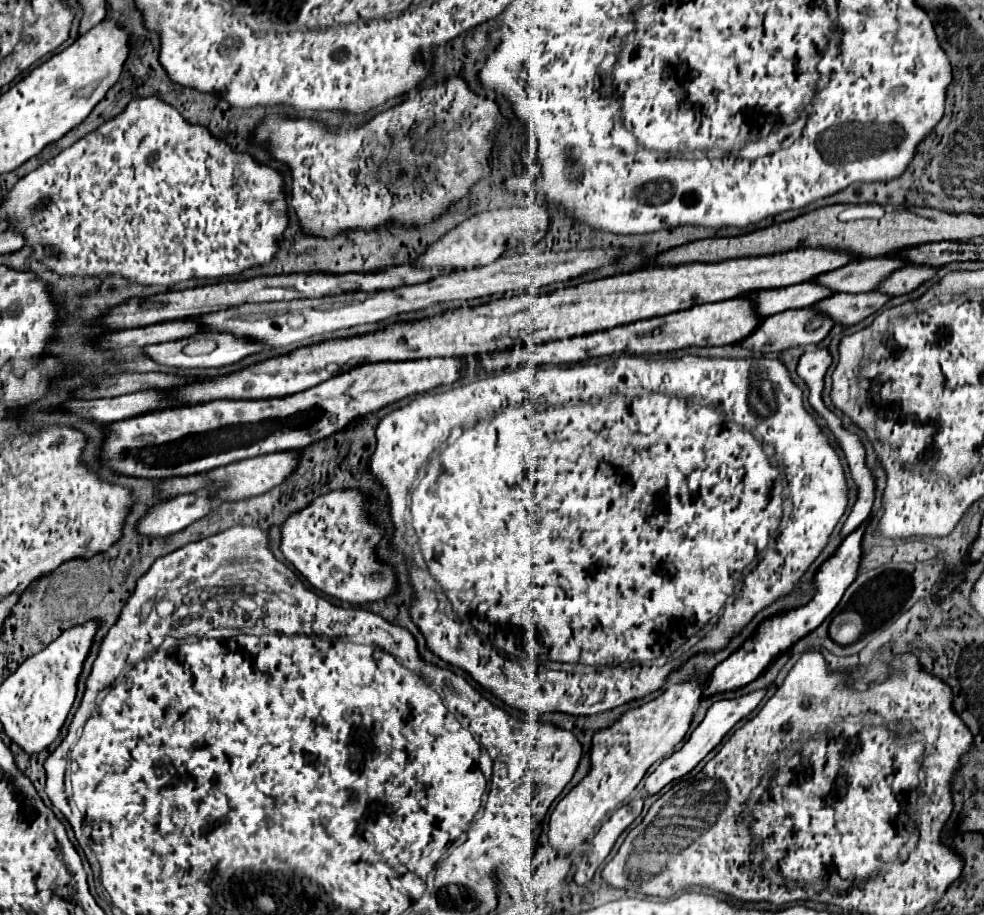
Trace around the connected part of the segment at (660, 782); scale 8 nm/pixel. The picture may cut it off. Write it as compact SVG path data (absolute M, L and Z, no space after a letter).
M756 690L756 692L750 692L750 694L740 696L740 698L734 698L734 700L714 702L712 708L708 710L706 718L700 722L700 726L698 726L698 728L690 734L690 738L686 740L686 744L684 744L680 750L676 750L672 756L664 758L664 760L656 766L656 770L646 778L646 782L644 782L644 792L646 792L646 794L656 794L656 792L660 792L666 784L670 784L670 782L674 782L674 780L686 776L710 750L714 750L714 748L722 742L722 738L724 738L744 716L748 716L748 714L758 706L758 702L762 700L764 692L766 692L766 690Z

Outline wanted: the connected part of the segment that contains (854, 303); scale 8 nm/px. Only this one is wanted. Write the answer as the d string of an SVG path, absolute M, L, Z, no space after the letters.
M836 292L828 300L820 300L814 308L822 314L830 316L838 324L858 324L870 314L876 314L892 296L882 292L868 292L868 294L844 294Z

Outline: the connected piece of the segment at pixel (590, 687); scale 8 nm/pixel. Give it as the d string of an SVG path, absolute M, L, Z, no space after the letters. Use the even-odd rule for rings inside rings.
M692 354L682 356L682 358L614 356L614 358L606 358L606 360L598 362L598 364L584 364L584 361L571 364L546 364L545 366L537 366L537 370L518 368L518 370L504 372L504 374L496 374L496 376L494 376L494 372L481 372L474 377L474 381L472 381L472 379L462 379L451 386L452 387L448 392L440 392L440 394L420 394L418 398L414 398L414 400L408 402L406 406L402 406L402 408L390 412L388 416L384 416L384 418L380 420L380 424L376 426L376 432L374 432L374 434L376 434L376 450L372 452L372 456L370 456L368 464L366 464L366 470L368 470L368 472L374 476L374 480L388 492L388 494L386 494L386 500L388 500L388 508L390 508L390 522L392 522L392 526L394 526L394 536L392 536L390 544L394 546L394 550L402 552L406 557L410 571L410 584L414 588L414 601L410 610L408 610L408 614L410 614L412 622L418 626L418 630L422 632L422 636L424 636L424 640L426 640L426 648L428 648L432 654L436 654L438 658L442 658L446 664L456 666L456 668L468 672L468 674L470 674L482 688L486 688L486 690L492 692L498 700L502 700L504 704L508 704L508 706L512 706L512 708L516 708L516 710L520 710L520 712L524 712L524 714L536 714L536 716L540 716L540 714L550 714L550 712L562 712L562 714L572 714L572 716L592 716L592 714L606 712L606 710L612 710L612 708L616 708L616 706L622 706L622 704L626 704L626 702L634 702L634 700L638 700L638 698L648 696L650 692L658 690L658 688L664 684L664 680L668 678L670 672L683 663L682 644L684 644L688 638L692 638L694 634L698 634L698 632L700 632L706 624L710 624L710 620L716 618L716 616L718 617L715 619L710 632L708 632L706 636L699 638L698 642L690 648L689 655L716 654L716 652L724 650L724 648L730 644L730 640L736 638L736 636L744 630L744 626L750 624L750 620L752 620L758 612L762 612L764 608L768 608L768 606L774 604L776 600L780 600L780 598L784 598L784 596L788 596L788 594L792 594L792 592L796 590L800 578L806 574L806 570L810 568L810 564L812 564L812 562L820 556L820 552L826 548L826 544L828 544L828 540L830 540L830 534L834 532L836 524L840 522L840 518L844 516L846 506L848 506L848 482L846 482L846 476L844 476L844 468L842 468L842 464L840 464L840 458L838 458L836 450L830 446L828 436L820 430L820 426L816 424L816 420L814 420L814 418L808 414L808 410L804 408L804 404L802 404L802 388L790 378L790 372L786 370L786 366L784 366L780 360L774 360L774 358L740 358L740 360L738 360L738 358L700 358L700 356L692 356ZM766 444L772 444L772 446L774 446L774 454L772 454L772 456L766 454L766 450L764 450ZM434 450L438 450L438 452L442 450L442 452L440 452L438 456L432 458L432 452L434 452ZM780 466L784 466L784 474L786 474L788 486L790 486L790 502L792 502L792 506L794 506L792 516L786 520L786 526L782 526L782 528L783 499L779 497L777 509L775 509L775 507L772 508L772 504L770 504L774 482L776 482L776 478L778 478L778 474L780 474ZM425 472L426 476L421 480L421 475ZM411 510L412 530L414 530L414 534L416 534L416 538L418 538L418 548L420 548L420 552L422 552L422 556L425 558L423 558L424 564L422 568L417 567L409 560L408 547L403 542L403 534L409 531L409 528L405 529L405 523L408 524L409 522ZM449 606L454 608L456 616L458 616L462 622L468 622L472 628L468 628L468 624L460 624L460 620L456 620L456 618L446 615L446 608ZM682 621L686 622L686 624L692 624L696 632L684 632L684 628L682 628L680 634L672 634L672 630L678 630L679 626L684 626L684 622ZM476 632L478 632L484 640L490 640L490 642L492 642L498 650L502 650L502 652L496 652L496 648L488 648L488 644L484 644L484 640L480 640L480 636L476 636ZM504 652L506 652L508 656L520 660L520 662L526 662L526 660L532 660L532 662L554 660L554 662L564 662L564 664L588 664L588 666L602 666L602 668L604 668L604 666L616 666L616 668L610 668L610 672L604 668L604 672L592 672L592 674L560 674L562 678L546 678L546 670L540 672L540 664L530 664L530 666L526 666L526 668L528 668L528 670L526 670L526 668L522 668L520 664L506 660L506 654L504 654ZM662 654L670 659L663 666L654 665L656 662L652 662L652 660L660 658Z

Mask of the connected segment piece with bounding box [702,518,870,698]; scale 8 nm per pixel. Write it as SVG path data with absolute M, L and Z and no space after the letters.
M870 518L860 528L856 528L852 534L848 534L846 540L842 542L842 546L838 548L838 552L826 564L820 566L820 570L816 574L816 594L806 606L792 610L788 614L764 620L760 624L756 636L752 636L748 642L744 642L744 646L738 652L734 652L728 660L724 660L722 664L718 664L714 668L712 676L708 676L708 680L704 680L704 684L702 684L702 698L710 698L714 694L724 694L724 692L734 692L734 690L746 686L748 682L756 680L776 656L780 656L796 640L800 640L802 636L812 632L836 608L836 604L840 602L848 584L852 584L852 580L858 576L858 566L860 566L860 558L862 558L860 544L862 544L862 538L864 538L868 524L870 524Z

